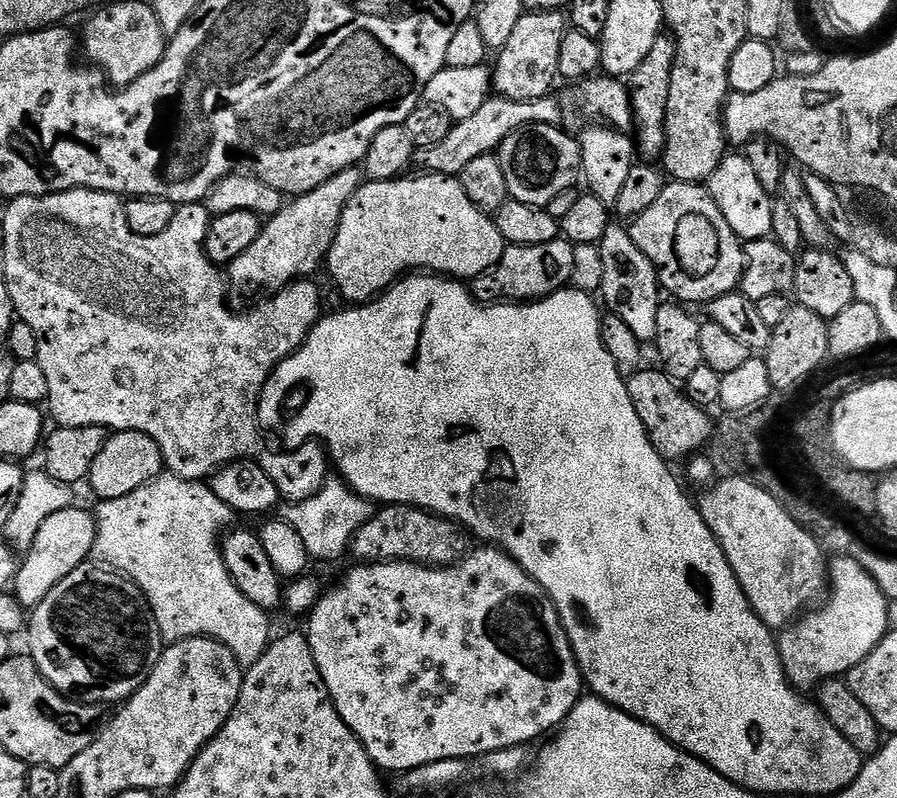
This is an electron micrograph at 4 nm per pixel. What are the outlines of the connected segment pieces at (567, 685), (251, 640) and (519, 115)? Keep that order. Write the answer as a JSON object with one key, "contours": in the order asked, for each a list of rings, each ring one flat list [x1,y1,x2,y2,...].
{"contours":[[[480,546,477,552,476,549,469,551,463,560,459,560,457,564,449,564,446,568,438,568,426,564,412,564,408,560,360,562,355,566,357,568,350,569,329,592,327,589,327,591,321,595,319,602,313,606,311,612,307,613,306,620,308,620,308,628,306,627,306,635,310,642,310,650,314,654,314,662,318,662,318,674,322,674,322,682,326,682,326,690,330,694,330,698,342,718,342,722,346,722,346,726,350,726,350,730,358,738,358,742,362,742,366,754,370,754,370,758,376,763,376,767,385,773,396,772,395,774,403,774,414,770,418,766,426,766,430,762,446,762,446,758,470,760,473,756,490,754,494,750,506,750,507,748,531,745,531,740,536,740,539,736,544,735,544,737,547,737,553,730,559,729,564,719,570,714,570,710,574,710,574,706,582,699,582,689,585,687,584,678,580,674,580,667,576,661,576,655,570,646,570,638,562,626,560,615,554,606,554,602,548,597,546,590,542,590,542,586,537,580,530,578,530,574,526,574,518,562,511,560,510,557,508,557,505,552,501,552,499,548,495,546]],[[161,474,146,482,146,486,138,486,134,494,103,501,99,507,94,512,96,541,92,547,92,556,101,556,104,559,101,561,107,567,133,580,140,587,140,593,154,614,160,639,165,645,205,636,225,644,244,670,262,658,274,636,274,631,268,625,270,616,254,606,254,602,250,602,242,590,238,590,234,578,230,578,230,570,226,570,220,545,229,527,227,524,234,520,234,513,230,506,226,506,226,502,219,500,218,494,214,494,207,483]],[[549,94,537,100,511,100,505,96,493,95,486,102,482,102,482,106,470,118,455,121,450,134,446,134,442,142,419,149,414,156,415,167,420,167,417,169,428,174,459,177,461,170,473,158,495,153,502,141,510,134,514,134,514,130,525,128,527,124,559,125,560,104,554,97,555,95]]]}

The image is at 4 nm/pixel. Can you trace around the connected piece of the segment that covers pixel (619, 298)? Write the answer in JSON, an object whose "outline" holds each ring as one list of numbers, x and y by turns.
{"outline":[[619,223,608,224,597,245,604,271,599,293,604,298,603,305,608,306,607,311,629,326,642,344,650,344,657,336,657,312,662,303,660,280,650,258,635,245,631,231]]}

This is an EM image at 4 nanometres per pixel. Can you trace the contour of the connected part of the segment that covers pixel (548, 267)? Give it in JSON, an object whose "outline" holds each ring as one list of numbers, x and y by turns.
{"outline":[[563,238,554,242,542,242,542,246,507,245,497,264,470,281,470,291,485,305,545,300,569,283,571,271,574,270,574,252,571,242]]}

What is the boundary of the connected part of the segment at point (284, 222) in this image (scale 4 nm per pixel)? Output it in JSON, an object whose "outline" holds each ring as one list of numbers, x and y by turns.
{"outline":[[353,166,334,174,334,178,322,182,322,186,310,190,306,195,285,203,281,211,261,227,258,239,250,245,250,250,246,250,246,254,238,254,238,258,234,258,234,262,227,265,226,299,229,305,236,310,248,310,275,296,295,280,315,277,315,272,325,267,328,251,338,234,338,222,342,218,342,212,365,180,363,171]]}

